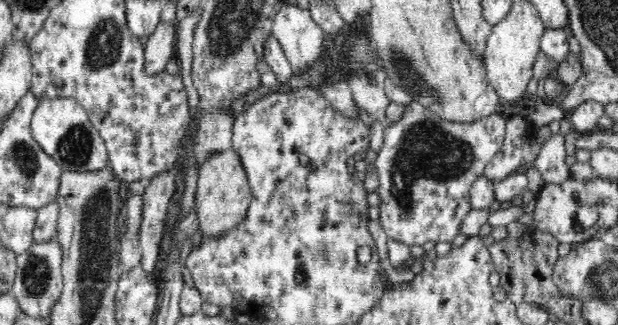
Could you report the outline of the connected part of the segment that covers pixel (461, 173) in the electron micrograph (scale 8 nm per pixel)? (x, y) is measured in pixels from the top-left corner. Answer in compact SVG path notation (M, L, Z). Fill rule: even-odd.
M415 100L403 106L401 117L384 126L383 144L376 153L375 173L379 187L375 191L381 199L378 221L389 237L408 246L422 246L426 241L451 242L460 234L461 220L472 210L469 205L472 183L483 176L485 166L503 147L507 119L498 110L478 120L455 122L441 117Z

